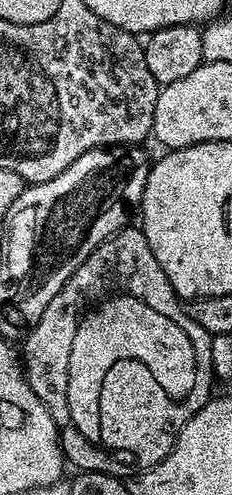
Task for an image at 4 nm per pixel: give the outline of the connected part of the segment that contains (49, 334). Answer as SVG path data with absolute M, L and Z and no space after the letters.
M127 227L107 239L76 269L74 274L66 280L64 287L44 307L44 315L40 315L40 323L32 327L32 331L24 339L24 368L26 381L36 391L36 395L44 403L44 407L52 415L58 428L58 440L62 442L62 452L65 460L75 465L75 470L92 473L111 473L113 477L126 479L126 469L118 469L110 457L102 457L98 449L91 449L86 443L86 437L72 427L72 415L68 411L68 359L72 355L72 342L75 339L76 327L92 306L101 304L107 296L116 294L135 296L148 303L154 311L159 311L174 323L188 339L192 339L192 349L196 351L195 382L193 396L190 396L189 406L195 411L203 409L206 402L211 400L210 388L216 384L216 376L212 363L212 343L208 331L200 327L200 323L192 323L192 317L187 315L185 304L181 301L168 280L168 275L156 263L156 255L148 247L148 239L141 228Z

